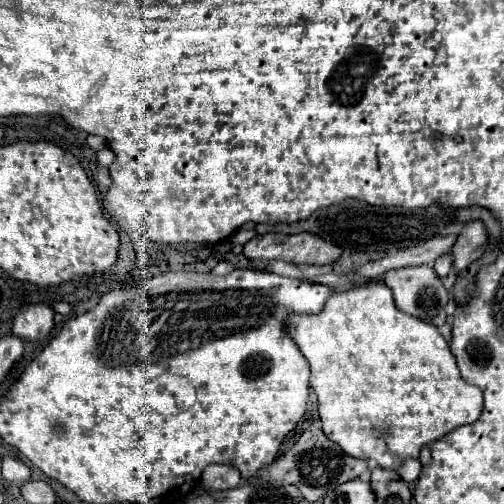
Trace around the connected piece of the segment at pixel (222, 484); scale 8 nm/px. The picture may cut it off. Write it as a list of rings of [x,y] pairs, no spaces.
[[[212,463],[202,473],[202,485],[206,489],[232,489],[238,487],[242,481],[240,471],[234,465],[220,465]]]

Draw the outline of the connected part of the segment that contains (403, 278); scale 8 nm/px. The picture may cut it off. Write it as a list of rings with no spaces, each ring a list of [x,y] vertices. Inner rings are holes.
[[[418,265],[418,267],[402,267],[394,269],[382,275],[384,283],[392,289],[396,307],[412,317],[418,317],[434,327],[440,327],[446,323],[446,303],[448,303],[448,291],[444,289],[440,277],[436,277],[434,269],[428,265]]]

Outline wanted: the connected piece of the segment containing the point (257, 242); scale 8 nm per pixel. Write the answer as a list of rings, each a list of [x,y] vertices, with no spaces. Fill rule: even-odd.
[[[310,233],[258,235],[244,245],[244,255],[252,263],[270,265],[272,261],[286,261],[294,265],[328,265],[340,257],[342,249]]]

